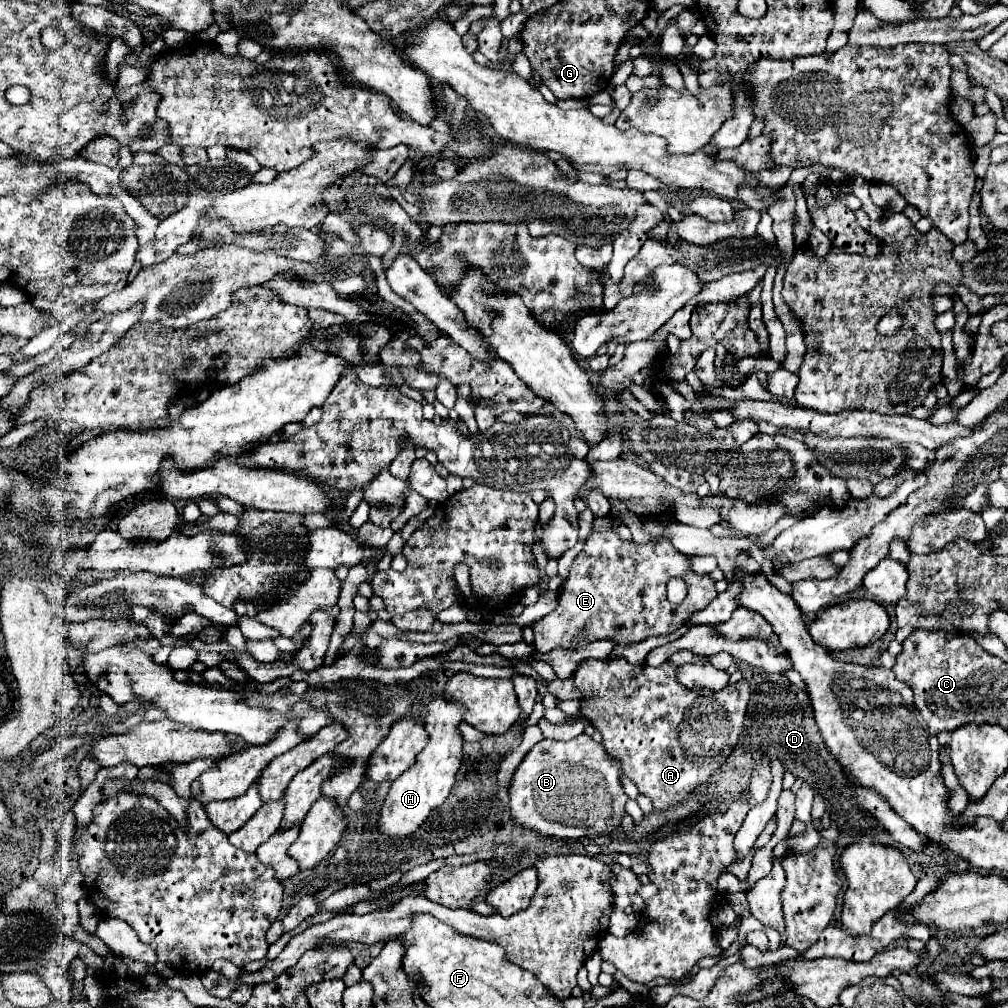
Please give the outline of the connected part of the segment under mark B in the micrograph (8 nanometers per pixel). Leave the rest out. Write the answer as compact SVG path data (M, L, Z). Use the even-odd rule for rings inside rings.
M579 735L579 737L575 737L575 739L571 739L571 741L553 741L553 739L543 739L543 741L539 741L527 755L525 755L525 759L521 761L521 765L515 769L515 775L513 775L513 781L511 781L511 787L509 787L509 809L511 809L511 817L513 817L513 823L515 825L519 825L519 827L525 827L525 829L531 829L531 831L537 831L539 835L545 835L547 837L547 825L555 825L555 831L557 831L557 827L561 827L561 833L563 833L563 827L581 827L581 829L587 829L587 827L593 827L595 829L595 835L609 835L609 833L613 833L619 825L621 825L621 817L625 815L625 803L629 801L629 797L625 795L625 791L623 791L623 785L621 785L621 775L623 773L623 769L621 769L621 763L619 763L619 759L611 759L607 753L605 753L605 749L603 749L603 745L601 743L595 743L589 735Z

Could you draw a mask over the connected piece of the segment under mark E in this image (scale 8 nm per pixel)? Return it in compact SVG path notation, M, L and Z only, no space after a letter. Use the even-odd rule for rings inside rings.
M613 529L593 531L585 543L583 553L579 553L571 565L567 581L559 589L559 605L545 619L539 619L533 625L535 631L535 647L539 653L549 653L557 647L561 649L579 649L599 639L617 639L623 645L643 641L651 635L667 635L683 625L691 613L707 607L711 599L715 599L715 581L709 575L699 575L691 569L691 557L679 553L667 535L659 535L649 543L637 545L633 541L623 541ZM673 577L681 577L687 583L685 601L675 607L667 601L665 587Z

